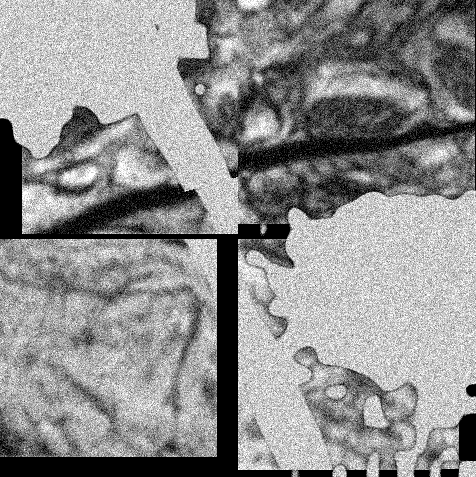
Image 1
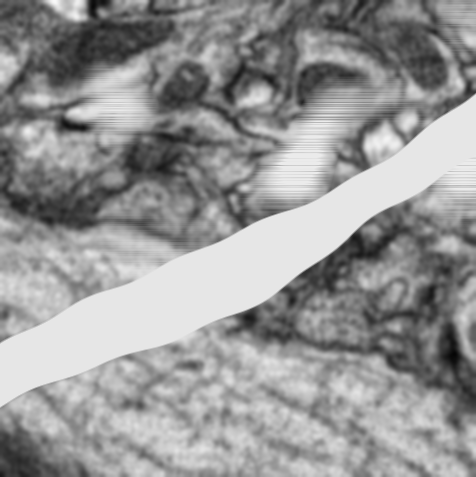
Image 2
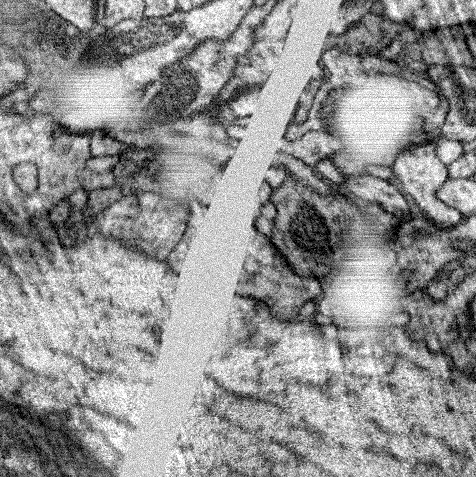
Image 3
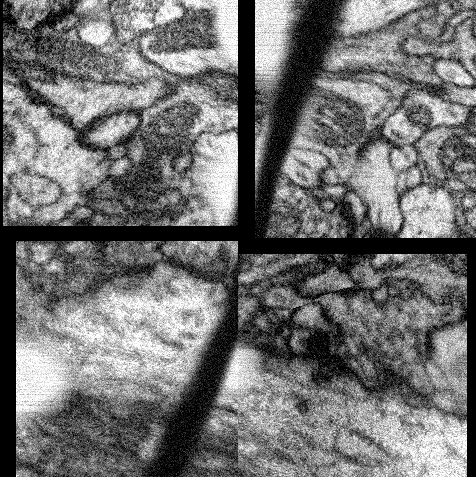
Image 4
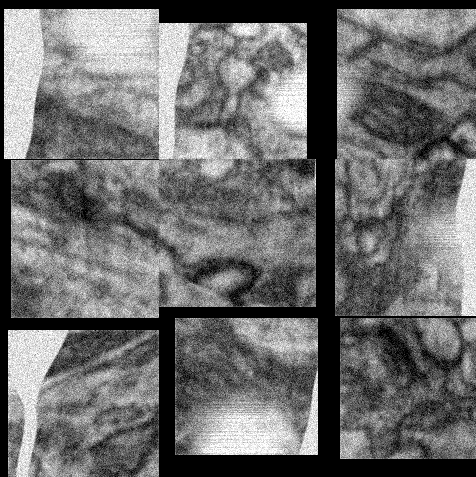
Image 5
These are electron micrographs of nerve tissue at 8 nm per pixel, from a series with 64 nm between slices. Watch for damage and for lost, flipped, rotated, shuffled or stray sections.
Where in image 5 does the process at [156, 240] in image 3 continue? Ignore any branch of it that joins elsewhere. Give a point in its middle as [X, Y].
[192, 100]

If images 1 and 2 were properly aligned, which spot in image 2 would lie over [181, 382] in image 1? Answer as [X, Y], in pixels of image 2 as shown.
[227, 433]

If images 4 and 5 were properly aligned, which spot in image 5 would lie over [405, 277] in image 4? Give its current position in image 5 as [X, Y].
[473, 390]

